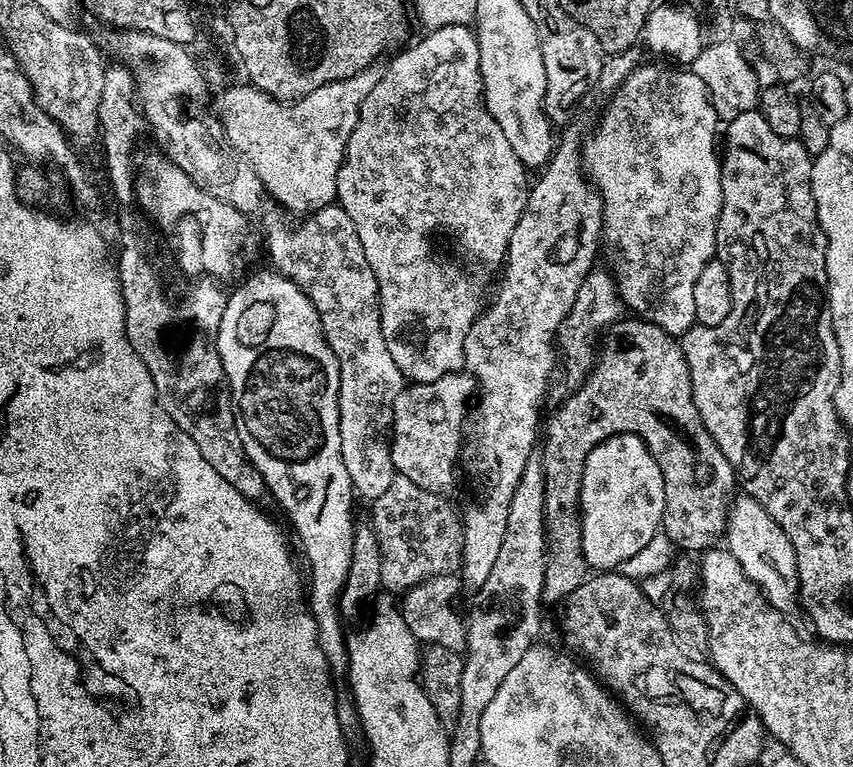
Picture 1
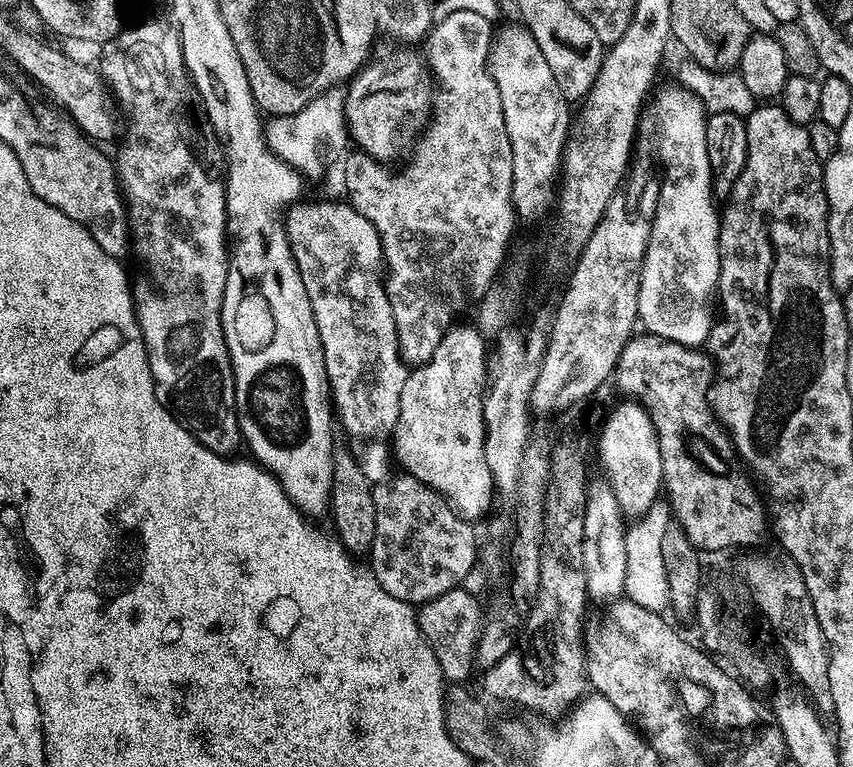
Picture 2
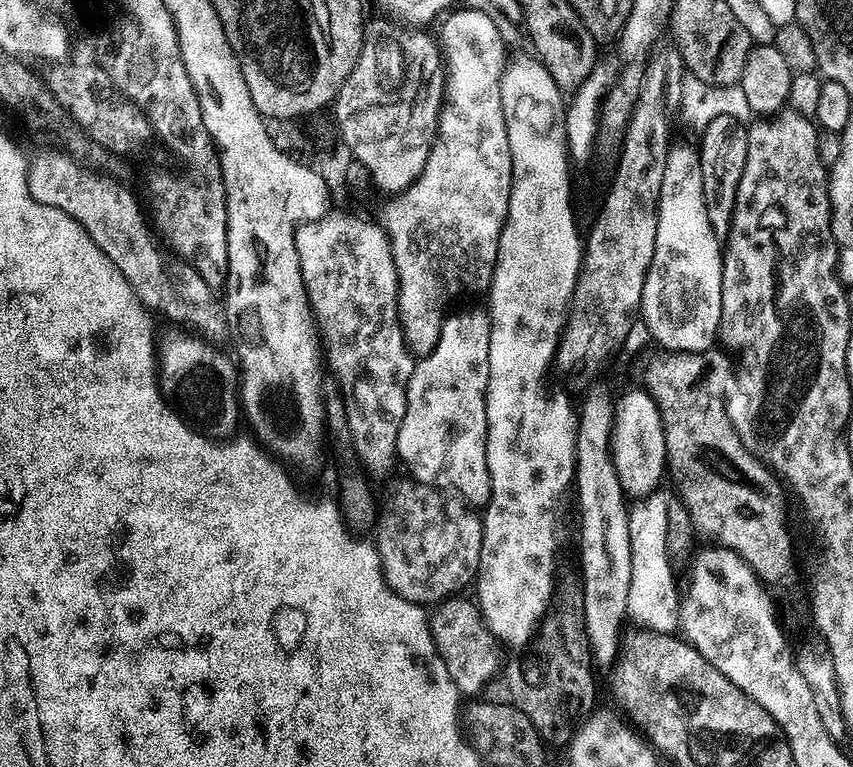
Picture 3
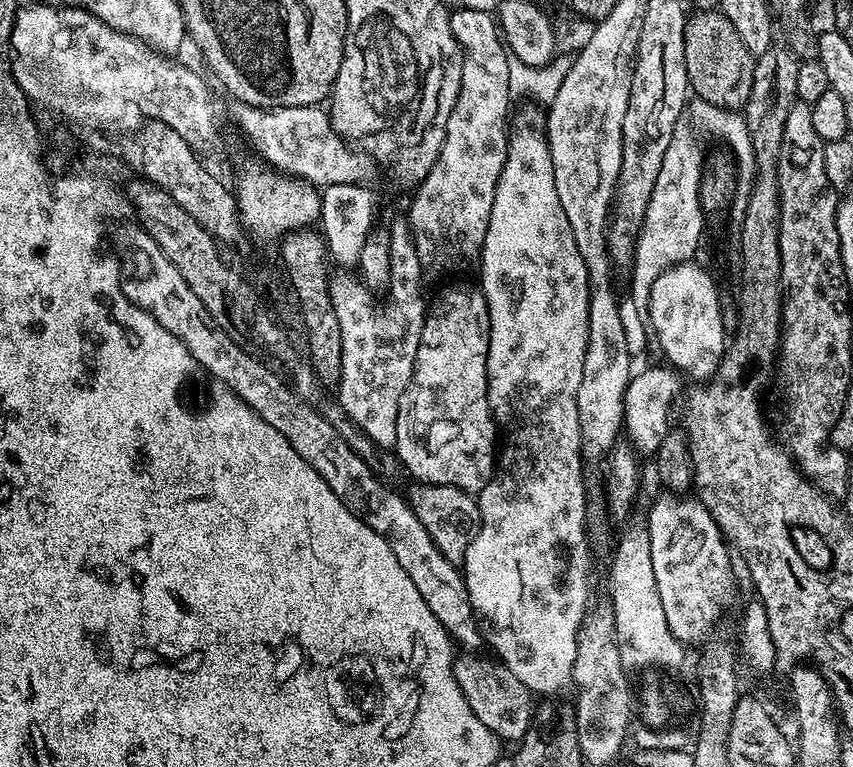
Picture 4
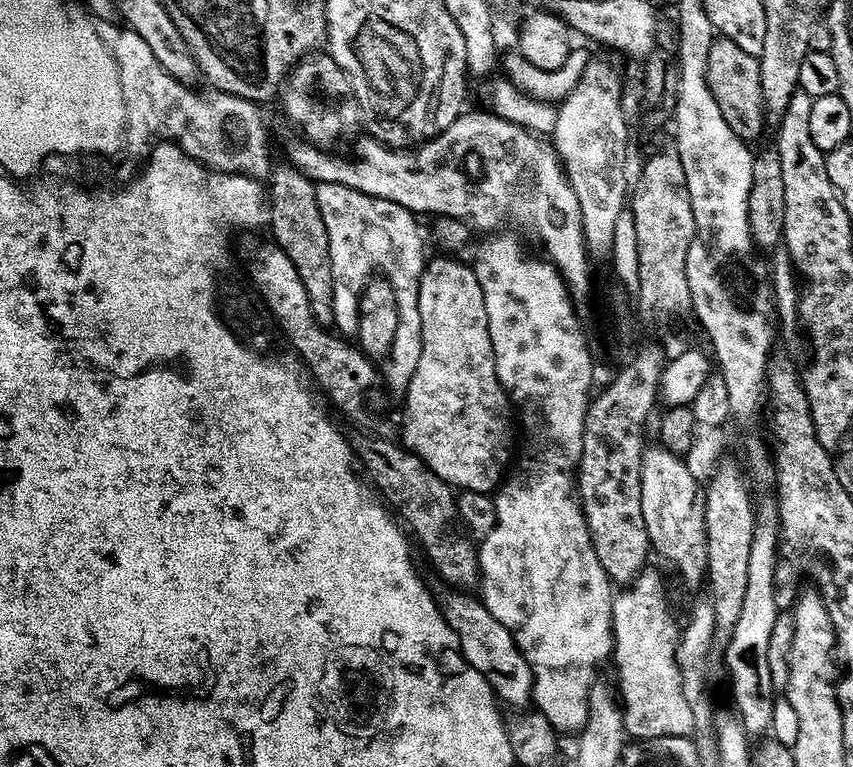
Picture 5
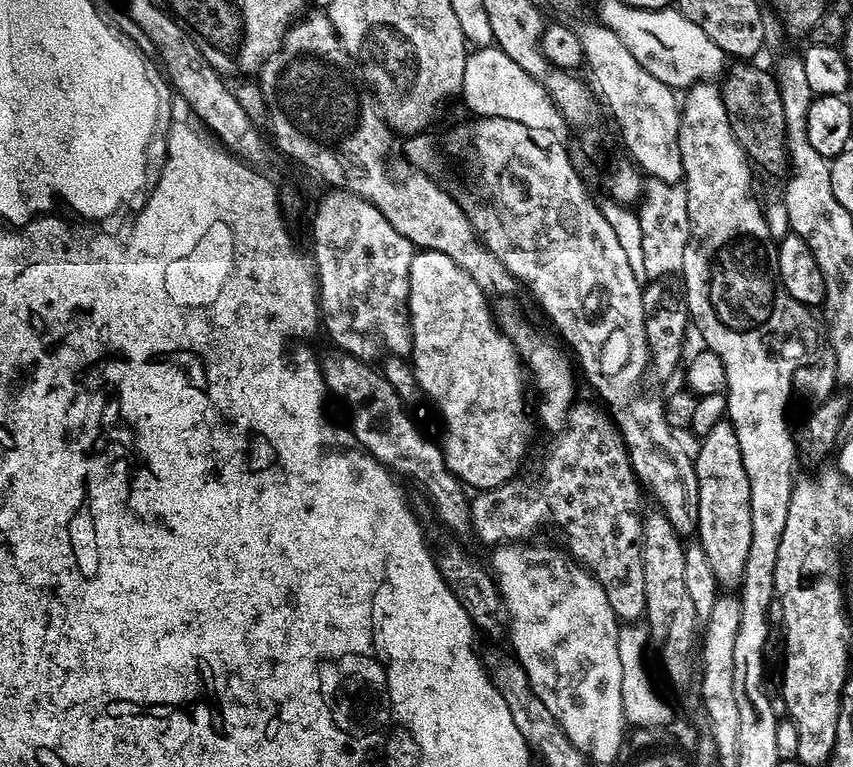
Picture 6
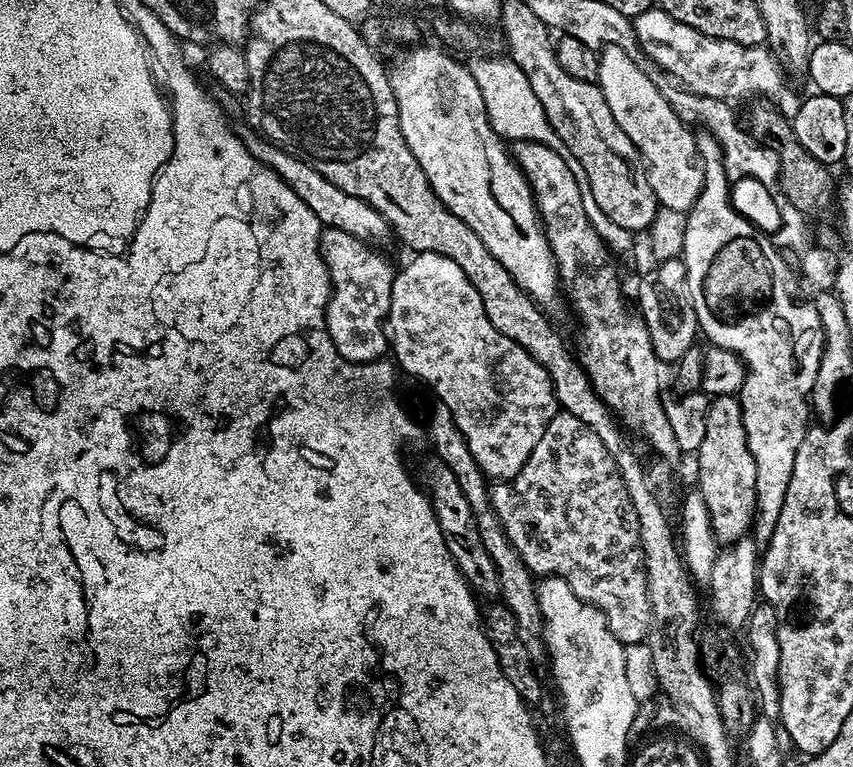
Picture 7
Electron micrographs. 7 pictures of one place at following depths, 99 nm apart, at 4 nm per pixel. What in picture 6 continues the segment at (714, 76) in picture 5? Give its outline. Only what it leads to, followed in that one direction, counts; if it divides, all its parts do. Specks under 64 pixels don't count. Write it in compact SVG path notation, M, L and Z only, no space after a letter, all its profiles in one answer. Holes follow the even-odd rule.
M740 62L736 69L729 71L722 80L722 95L726 106L726 118L730 118L730 130L734 138L747 152L749 161L757 169L769 172L772 176L787 177L790 172L790 161L788 158L788 143L786 142L786 113L782 111L782 94L776 85L775 75L764 68L755 68L755 63Z

